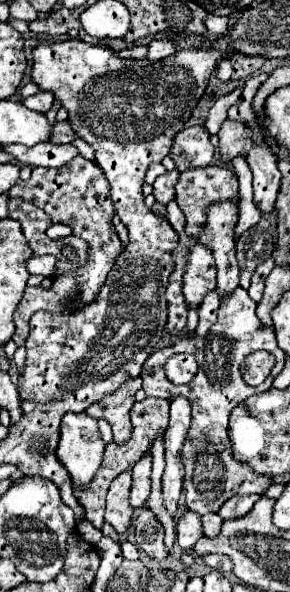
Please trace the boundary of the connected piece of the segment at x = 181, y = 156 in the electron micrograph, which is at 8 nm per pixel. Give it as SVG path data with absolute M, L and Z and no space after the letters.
M191 126L177 134L169 156L173 158L177 170L185 172L185 170L209 166L215 156L215 148L211 146L209 134L203 126Z

